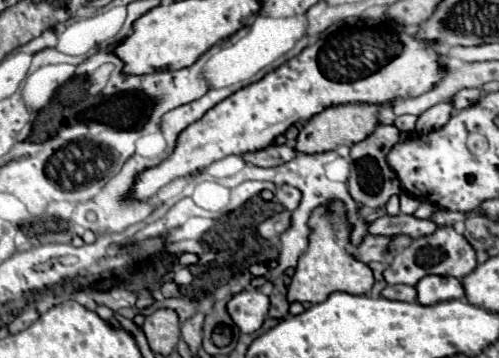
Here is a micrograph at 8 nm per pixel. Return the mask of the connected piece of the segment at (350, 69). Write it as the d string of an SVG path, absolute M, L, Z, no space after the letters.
M343 21L333 23L321 33L319 41L305 47L261 81L239 89L189 125L179 135L173 155L159 167L147 169L137 177L133 197L149 199L169 181L201 171L205 165L227 155L245 155L265 149L291 125L307 121L327 107L349 103L389 105L397 99L431 91L449 71L435 45L437 41L423 41L415 33L405 33L405 27L393 21L373 27Z

